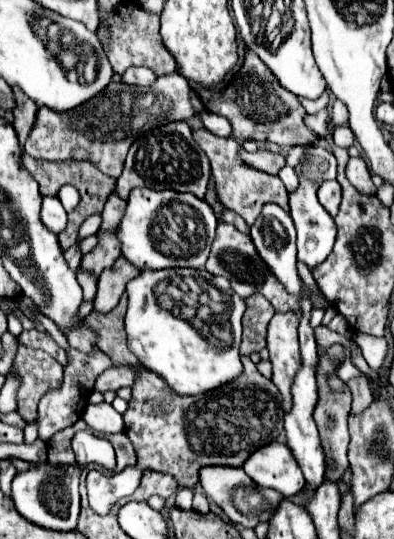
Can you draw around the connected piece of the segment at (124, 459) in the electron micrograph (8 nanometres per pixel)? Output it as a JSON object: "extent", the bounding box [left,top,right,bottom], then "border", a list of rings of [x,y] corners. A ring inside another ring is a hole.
{"extent":[107,432,136,472],"border":[[[120,432],[107,436],[114,450],[116,450],[116,469],[112,472],[121,471],[126,466],[134,466],[136,464],[136,454],[134,454],[134,448],[132,448],[132,442],[130,442],[125,432]]]}

